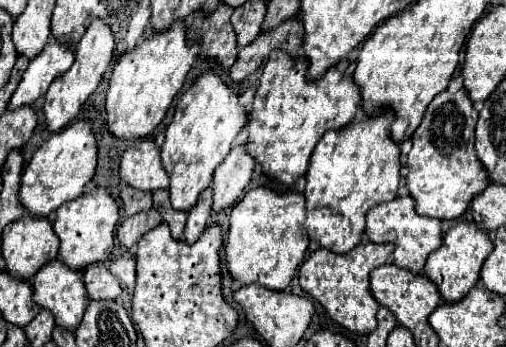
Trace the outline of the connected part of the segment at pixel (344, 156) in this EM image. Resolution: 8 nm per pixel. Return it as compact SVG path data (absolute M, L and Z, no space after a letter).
M379 113L375 117L365 117L363 121L349 125L341 131L327 131L321 141L317 143L311 161L309 171L305 173L307 185L305 185L305 201L307 201L307 215L305 215L305 231L309 235L309 241L317 241L319 247L329 249L333 253L347 253L351 251L365 229L365 213L385 201L391 201L397 197L397 187L401 183L401 163L399 163L399 145L391 141L389 127L393 123L393 113Z

